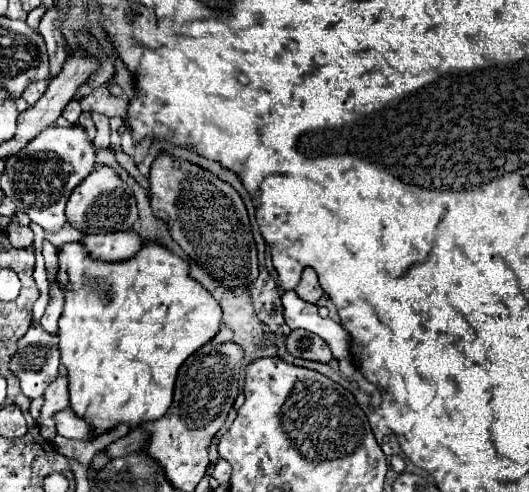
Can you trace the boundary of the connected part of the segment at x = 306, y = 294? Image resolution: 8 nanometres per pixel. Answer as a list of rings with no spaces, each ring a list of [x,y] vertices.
[[[305,268],[303,278],[301,278],[301,282],[297,284],[295,292],[297,292],[297,296],[299,296],[301,300],[311,302],[311,304],[315,304],[315,302],[323,296],[323,290],[321,290],[321,286],[319,286],[319,282],[317,282],[317,274],[315,274],[311,268]]]

